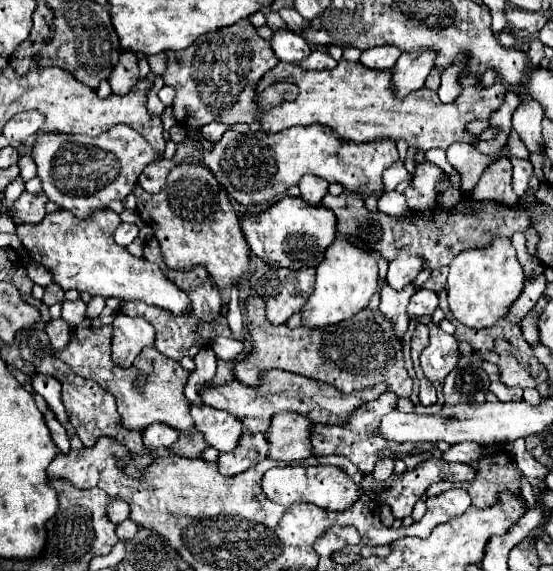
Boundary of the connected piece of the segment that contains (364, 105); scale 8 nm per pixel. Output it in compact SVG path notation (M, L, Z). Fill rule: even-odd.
M340 60L334 70L310 72L300 68L298 64L284 64L278 62L272 72L264 74L262 84L258 90L264 90L274 80L288 80L298 84L300 96L292 104L282 104L280 108L272 108L262 112L260 124L264 132L280 132L290 126L310 126L310 124L324 124L332 128L340 138L352 142L376 142L376 140L404 140L408 148L416 148L414 164L426 162L426 152L430 148L446 150L454 142L468 142L476 144L480 136L470 134L466 124L474 120L488 120L492 114L492 86L482 88L468 88L468 82L480 82L478 76L460 76L458 84L462 86L460 96L450 102L442 104L430 88L420 88L406 98L398 98L392 88L392 70L370 70L364 68L360 62Z

